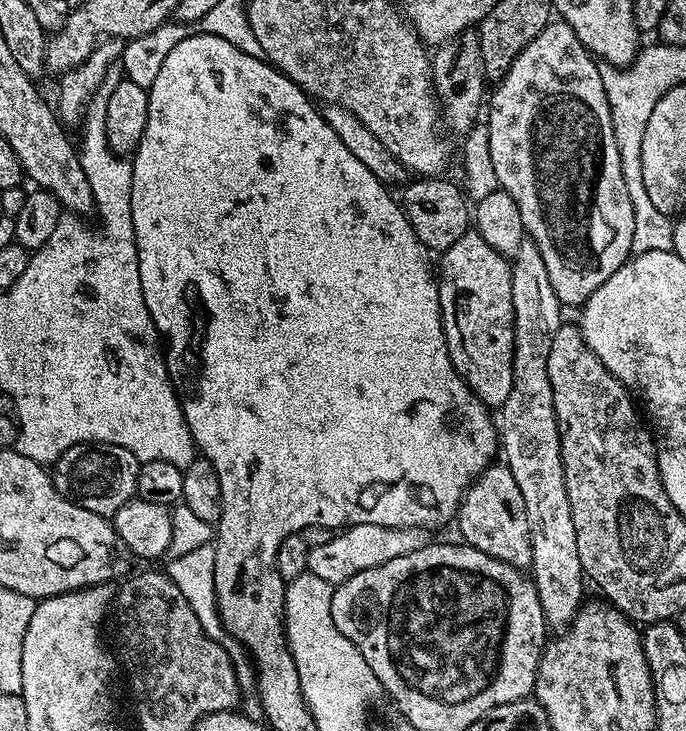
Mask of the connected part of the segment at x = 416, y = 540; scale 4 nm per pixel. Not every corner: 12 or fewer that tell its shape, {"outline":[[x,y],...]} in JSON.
{"outline":[[354,524],[309,549],[308,571],[335,586],[414,554],[423,528]]}

